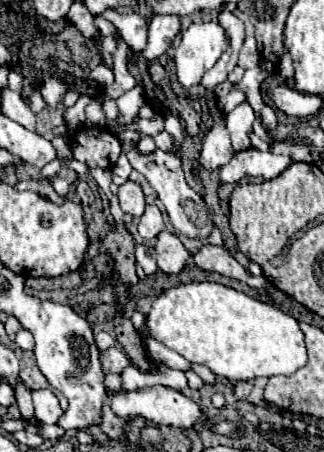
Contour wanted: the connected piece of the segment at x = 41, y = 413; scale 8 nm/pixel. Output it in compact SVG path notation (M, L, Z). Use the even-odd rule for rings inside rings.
M35 390L33 404L35 404L35 418L43 424L57 424L57 420L63 416L59 398L51 390Z

